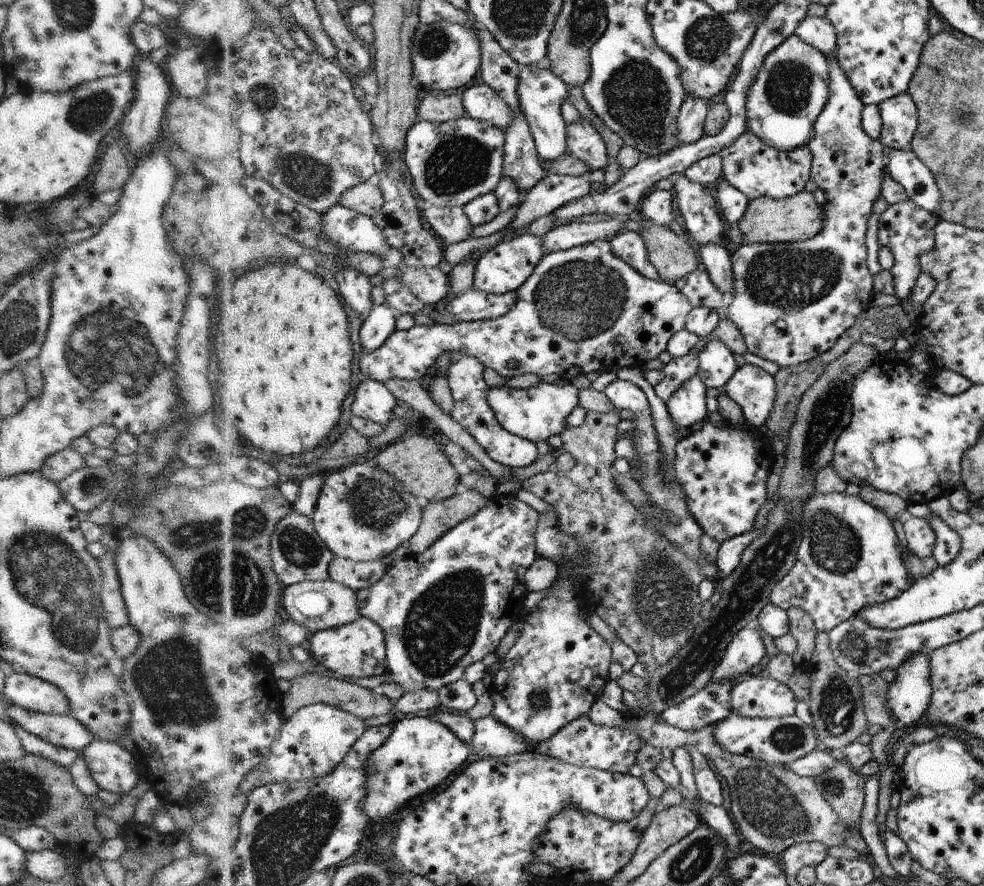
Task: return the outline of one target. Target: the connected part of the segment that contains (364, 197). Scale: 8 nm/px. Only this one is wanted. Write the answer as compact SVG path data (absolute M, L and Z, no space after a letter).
M365 182L357 187L350 188L341 204L374 218L385 206L386 198L380 184Z

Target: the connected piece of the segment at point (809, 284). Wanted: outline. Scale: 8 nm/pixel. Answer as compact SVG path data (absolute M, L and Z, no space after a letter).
M829 56L827 58L831 65L831 79L829 82L829 92L831 95L829 96L828 104L817 119L813 139L807 144L810 152L813 153L812 180L816 183L818 189L820 188L820 190L825 192L827 198L823 204L823 207L826 209L826 228L822 228L814 238L795 243L740 245L732 256L737 292L727 302L728 320L732 320L732 322L738 326L738 330L742 333L749 352L766 360L772 360L772 362L776 362L780 367L789 367L805 363L828 352L832 346L836 344L838 338L840 338L850 326L854 326L854 322L856 322L856 312L854 312L852 308L870 308L870 302L872 302L872 274L868 272L868 266L866 266L866 222L868 222L868 216L870 216L870 212L872 212L872 202L874 202L874 200L878 198L878 194L880 194L880 186L882 186L883 177L887 170L884 164L884 160L886 159L883 154L886 146L882 144L879 139L874 140L873 137L870 137L865 131L864 125L860 124L860 112L864 112L865 108L864 101L857 95L853 83L849 80L849 76L846 76L845 69L841 67L840 62L836 62L835 56Z

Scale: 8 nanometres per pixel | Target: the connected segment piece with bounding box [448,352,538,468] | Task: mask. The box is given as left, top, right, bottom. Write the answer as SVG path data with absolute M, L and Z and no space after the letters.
M458 352L452 357L453 360L448 374L456 400L456 410L452 412L452 416L470 431L470 435L492 460L510 468L532 464L538 458L538 450L536 450L534 442L528 442L525 438L516 436L507 430L497 420L493 408L490 408L488 401L489 387L484 382L483 376L485 365L476 356L470 356L466 352Z

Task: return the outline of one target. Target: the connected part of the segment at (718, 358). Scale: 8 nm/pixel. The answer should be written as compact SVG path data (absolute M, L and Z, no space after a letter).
M720 339L710 340L700 351L701 366L698 376L710 388L721 389L737 372L734 352Z

